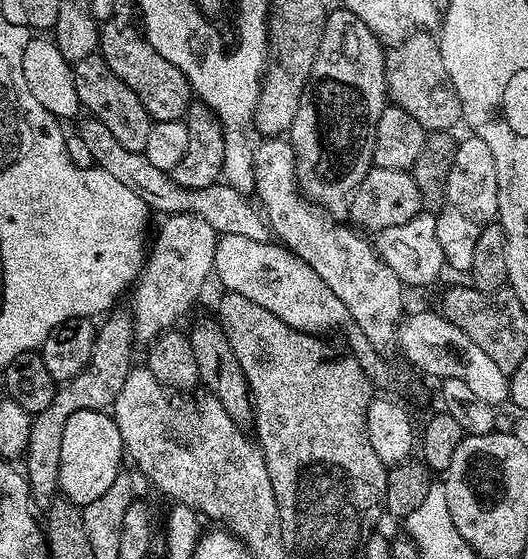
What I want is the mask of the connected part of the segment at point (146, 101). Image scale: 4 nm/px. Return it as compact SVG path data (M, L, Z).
M112 16L99 27L99 48L97 53L103 57L105 64L137 92L137 100L149 112L152 123L178 122L186 119L187 110L193 103L191 85L181 72L181 68L173 68L153 44L149 44L146 34L138 25L135 26L127 18Z

